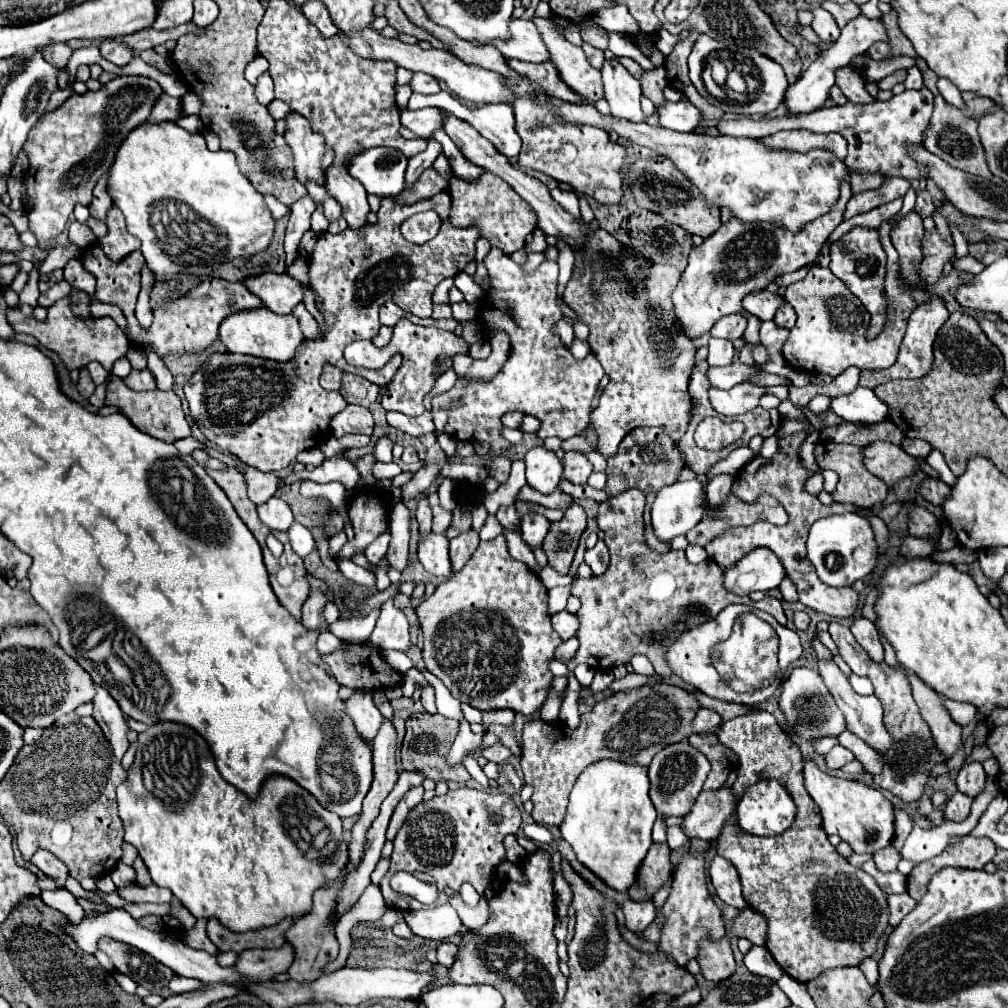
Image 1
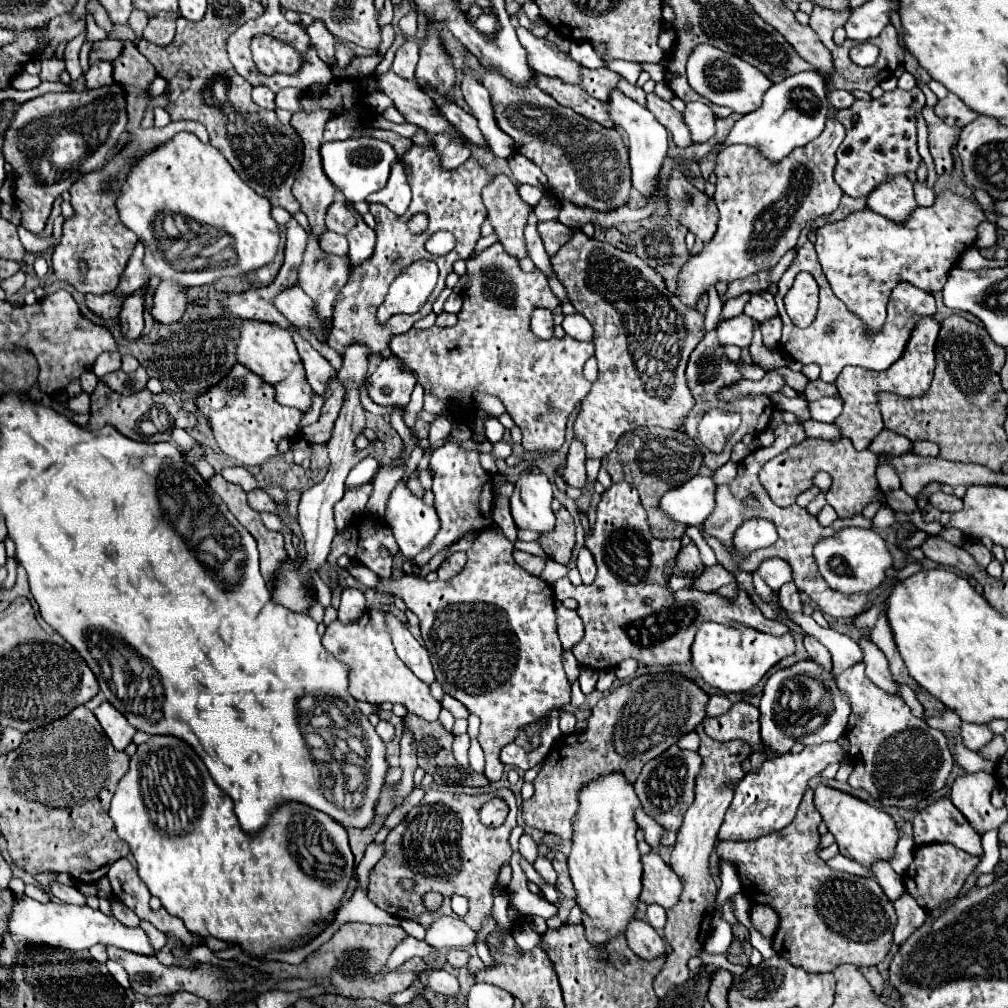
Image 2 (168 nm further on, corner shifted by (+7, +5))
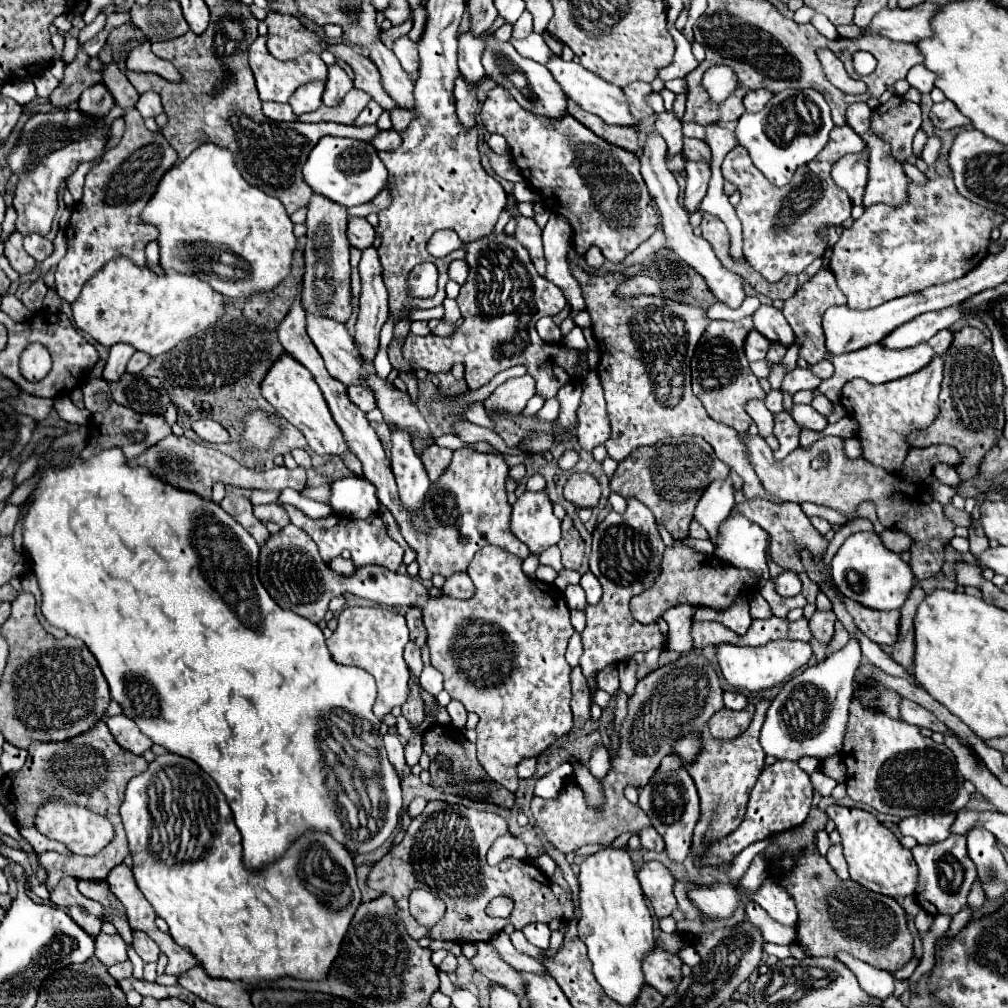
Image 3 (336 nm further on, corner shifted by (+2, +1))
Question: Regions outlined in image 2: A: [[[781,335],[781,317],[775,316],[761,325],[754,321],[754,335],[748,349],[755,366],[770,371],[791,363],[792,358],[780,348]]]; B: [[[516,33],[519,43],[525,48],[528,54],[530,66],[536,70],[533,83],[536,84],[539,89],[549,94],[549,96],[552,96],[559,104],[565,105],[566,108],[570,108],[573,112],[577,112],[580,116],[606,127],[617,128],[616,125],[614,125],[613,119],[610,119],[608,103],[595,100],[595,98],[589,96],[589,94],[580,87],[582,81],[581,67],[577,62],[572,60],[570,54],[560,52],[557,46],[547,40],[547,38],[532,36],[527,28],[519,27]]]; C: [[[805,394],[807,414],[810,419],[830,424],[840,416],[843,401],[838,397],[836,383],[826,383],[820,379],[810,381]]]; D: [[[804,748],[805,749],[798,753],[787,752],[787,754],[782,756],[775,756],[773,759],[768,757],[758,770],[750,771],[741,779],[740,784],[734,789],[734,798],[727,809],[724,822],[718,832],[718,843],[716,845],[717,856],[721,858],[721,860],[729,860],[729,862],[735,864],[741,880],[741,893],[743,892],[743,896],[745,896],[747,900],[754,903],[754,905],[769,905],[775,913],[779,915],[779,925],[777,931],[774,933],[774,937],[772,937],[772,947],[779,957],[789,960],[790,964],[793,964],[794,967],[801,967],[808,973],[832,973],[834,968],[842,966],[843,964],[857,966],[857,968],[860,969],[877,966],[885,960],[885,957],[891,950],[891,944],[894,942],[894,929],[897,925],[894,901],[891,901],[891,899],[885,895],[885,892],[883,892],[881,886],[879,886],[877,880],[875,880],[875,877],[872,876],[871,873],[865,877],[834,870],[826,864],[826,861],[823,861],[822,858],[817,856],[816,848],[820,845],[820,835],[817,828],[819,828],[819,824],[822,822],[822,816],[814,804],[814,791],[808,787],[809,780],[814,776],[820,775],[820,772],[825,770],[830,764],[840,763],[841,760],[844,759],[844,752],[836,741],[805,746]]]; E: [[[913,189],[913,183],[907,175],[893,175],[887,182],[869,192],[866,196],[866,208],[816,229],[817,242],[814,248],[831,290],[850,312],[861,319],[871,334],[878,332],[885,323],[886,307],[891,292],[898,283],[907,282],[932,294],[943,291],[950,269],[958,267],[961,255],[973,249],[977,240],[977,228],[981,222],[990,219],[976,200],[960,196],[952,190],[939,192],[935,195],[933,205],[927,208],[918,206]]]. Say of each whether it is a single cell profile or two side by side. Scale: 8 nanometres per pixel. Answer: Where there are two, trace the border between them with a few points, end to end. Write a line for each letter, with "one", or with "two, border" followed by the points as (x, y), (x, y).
A: two, border (760, 325), (759, 330), (762, 343), (768, 348), (779, 347)
B: two, border (536, 73), (543, 73), (561, 79), (565, 83), (579, 85)
C: two, border (837, 397), (824, 395), (807, 402)
D: two, border (808, 787), (802, 795), (794, 817), (780, 829), (770, 831), (753, 839), (718, 841)
E: two, border (918, 206), (903, 222), (893, 222), (867, 207)

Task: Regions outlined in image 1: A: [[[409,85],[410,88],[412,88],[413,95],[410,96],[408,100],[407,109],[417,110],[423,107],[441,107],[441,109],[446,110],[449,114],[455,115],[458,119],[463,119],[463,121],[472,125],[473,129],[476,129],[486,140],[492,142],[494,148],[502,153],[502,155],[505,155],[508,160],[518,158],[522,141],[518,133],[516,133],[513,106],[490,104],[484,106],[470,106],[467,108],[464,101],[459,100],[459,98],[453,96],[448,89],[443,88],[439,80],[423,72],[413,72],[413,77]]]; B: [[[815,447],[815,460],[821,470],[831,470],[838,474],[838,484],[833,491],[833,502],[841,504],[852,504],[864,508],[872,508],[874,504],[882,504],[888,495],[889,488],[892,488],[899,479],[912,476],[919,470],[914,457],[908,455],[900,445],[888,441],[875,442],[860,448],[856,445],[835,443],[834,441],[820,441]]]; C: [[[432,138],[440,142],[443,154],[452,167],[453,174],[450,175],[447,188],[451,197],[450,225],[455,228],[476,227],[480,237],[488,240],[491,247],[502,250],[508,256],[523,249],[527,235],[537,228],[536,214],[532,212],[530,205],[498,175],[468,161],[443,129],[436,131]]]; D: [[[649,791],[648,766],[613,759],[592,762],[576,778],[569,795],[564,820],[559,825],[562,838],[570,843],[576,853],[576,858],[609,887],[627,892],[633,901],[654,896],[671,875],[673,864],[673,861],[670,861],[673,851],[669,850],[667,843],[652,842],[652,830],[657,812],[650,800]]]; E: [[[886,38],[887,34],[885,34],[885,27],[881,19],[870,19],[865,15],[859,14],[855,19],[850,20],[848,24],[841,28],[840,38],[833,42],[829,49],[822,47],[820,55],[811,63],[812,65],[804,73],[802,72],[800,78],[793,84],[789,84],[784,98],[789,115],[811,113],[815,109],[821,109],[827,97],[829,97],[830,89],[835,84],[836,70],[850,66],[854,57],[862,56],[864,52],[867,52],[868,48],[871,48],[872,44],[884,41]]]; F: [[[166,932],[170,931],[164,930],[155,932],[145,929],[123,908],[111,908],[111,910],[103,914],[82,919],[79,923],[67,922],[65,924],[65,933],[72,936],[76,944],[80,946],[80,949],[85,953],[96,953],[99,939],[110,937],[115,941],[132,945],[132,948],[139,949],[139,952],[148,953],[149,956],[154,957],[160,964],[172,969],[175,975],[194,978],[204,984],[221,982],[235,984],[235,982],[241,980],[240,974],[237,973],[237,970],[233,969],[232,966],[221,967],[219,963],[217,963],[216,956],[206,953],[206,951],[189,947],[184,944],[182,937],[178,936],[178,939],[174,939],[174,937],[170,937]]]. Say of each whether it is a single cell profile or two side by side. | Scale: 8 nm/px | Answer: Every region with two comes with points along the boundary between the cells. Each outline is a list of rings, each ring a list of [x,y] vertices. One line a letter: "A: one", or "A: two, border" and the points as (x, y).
A: two, border (442, 87), (434, 93), (413, 93)
B: two, border (861, 448), (863, 464), (889, 487)
C: two, border (485, 171), (479, 177), (471, 180), (466, 180), (456, 174), (452, 174)
D: two, border (652, 842), (639, 863), (633, 883), (627, 891)
E: one
F: one

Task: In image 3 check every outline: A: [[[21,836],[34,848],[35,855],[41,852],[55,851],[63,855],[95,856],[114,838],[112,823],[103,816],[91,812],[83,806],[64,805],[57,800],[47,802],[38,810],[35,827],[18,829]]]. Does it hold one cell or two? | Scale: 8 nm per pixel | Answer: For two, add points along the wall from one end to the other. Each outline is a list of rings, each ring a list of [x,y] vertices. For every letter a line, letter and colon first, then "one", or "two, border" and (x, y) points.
A: two, border (34, 827), (46, 836), (61, 841), (70, 853)

